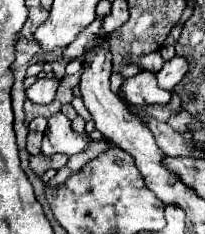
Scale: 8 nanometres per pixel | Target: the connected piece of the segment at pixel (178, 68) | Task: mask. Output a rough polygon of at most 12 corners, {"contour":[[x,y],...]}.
{"contour":[[175,56],[163,64],[157,84],[171,92],[181,82],[187,62]]}

